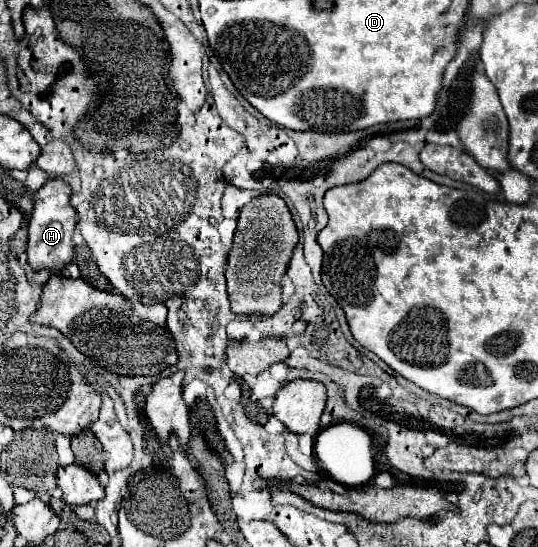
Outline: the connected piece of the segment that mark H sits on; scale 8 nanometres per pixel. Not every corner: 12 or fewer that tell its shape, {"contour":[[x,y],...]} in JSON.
{"contour":[[50,179],[28,223],[32,269],[74,259],[72,189]]}

